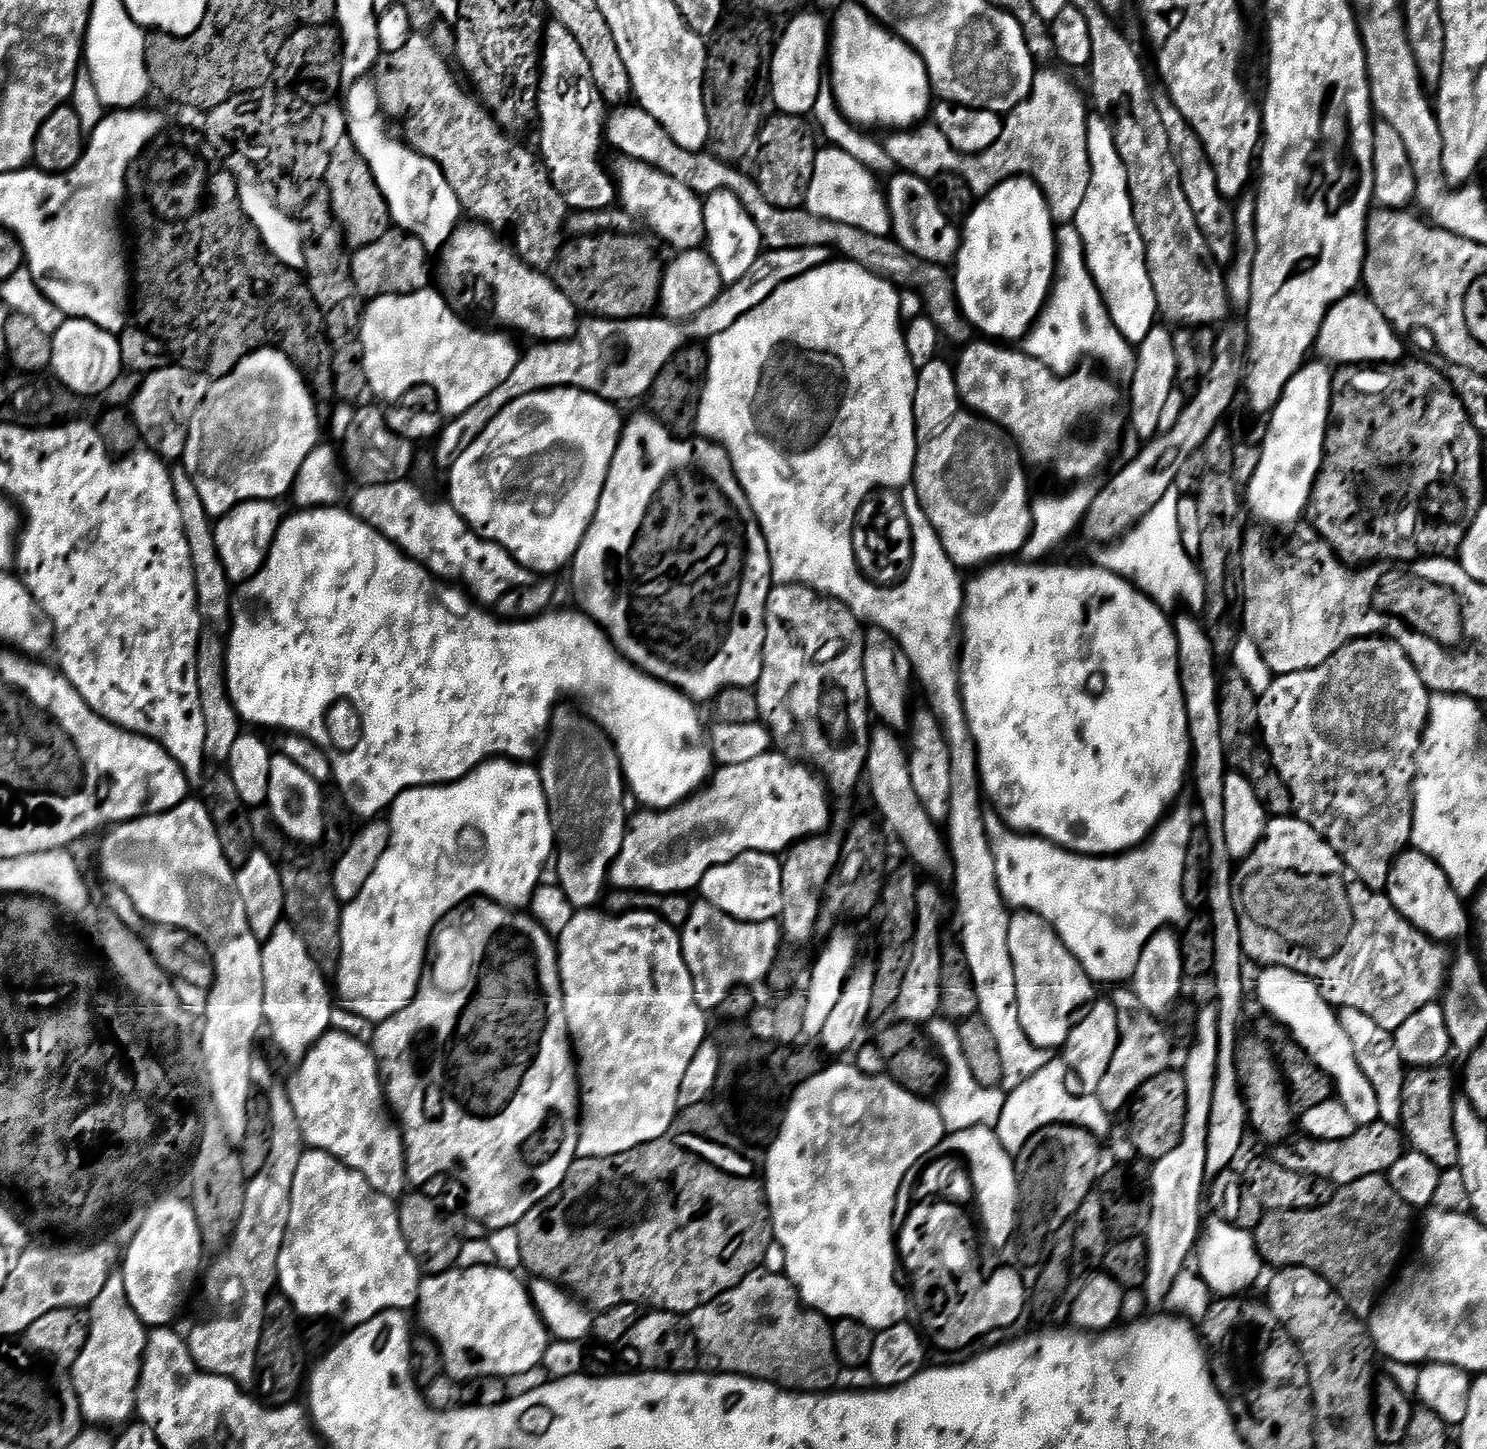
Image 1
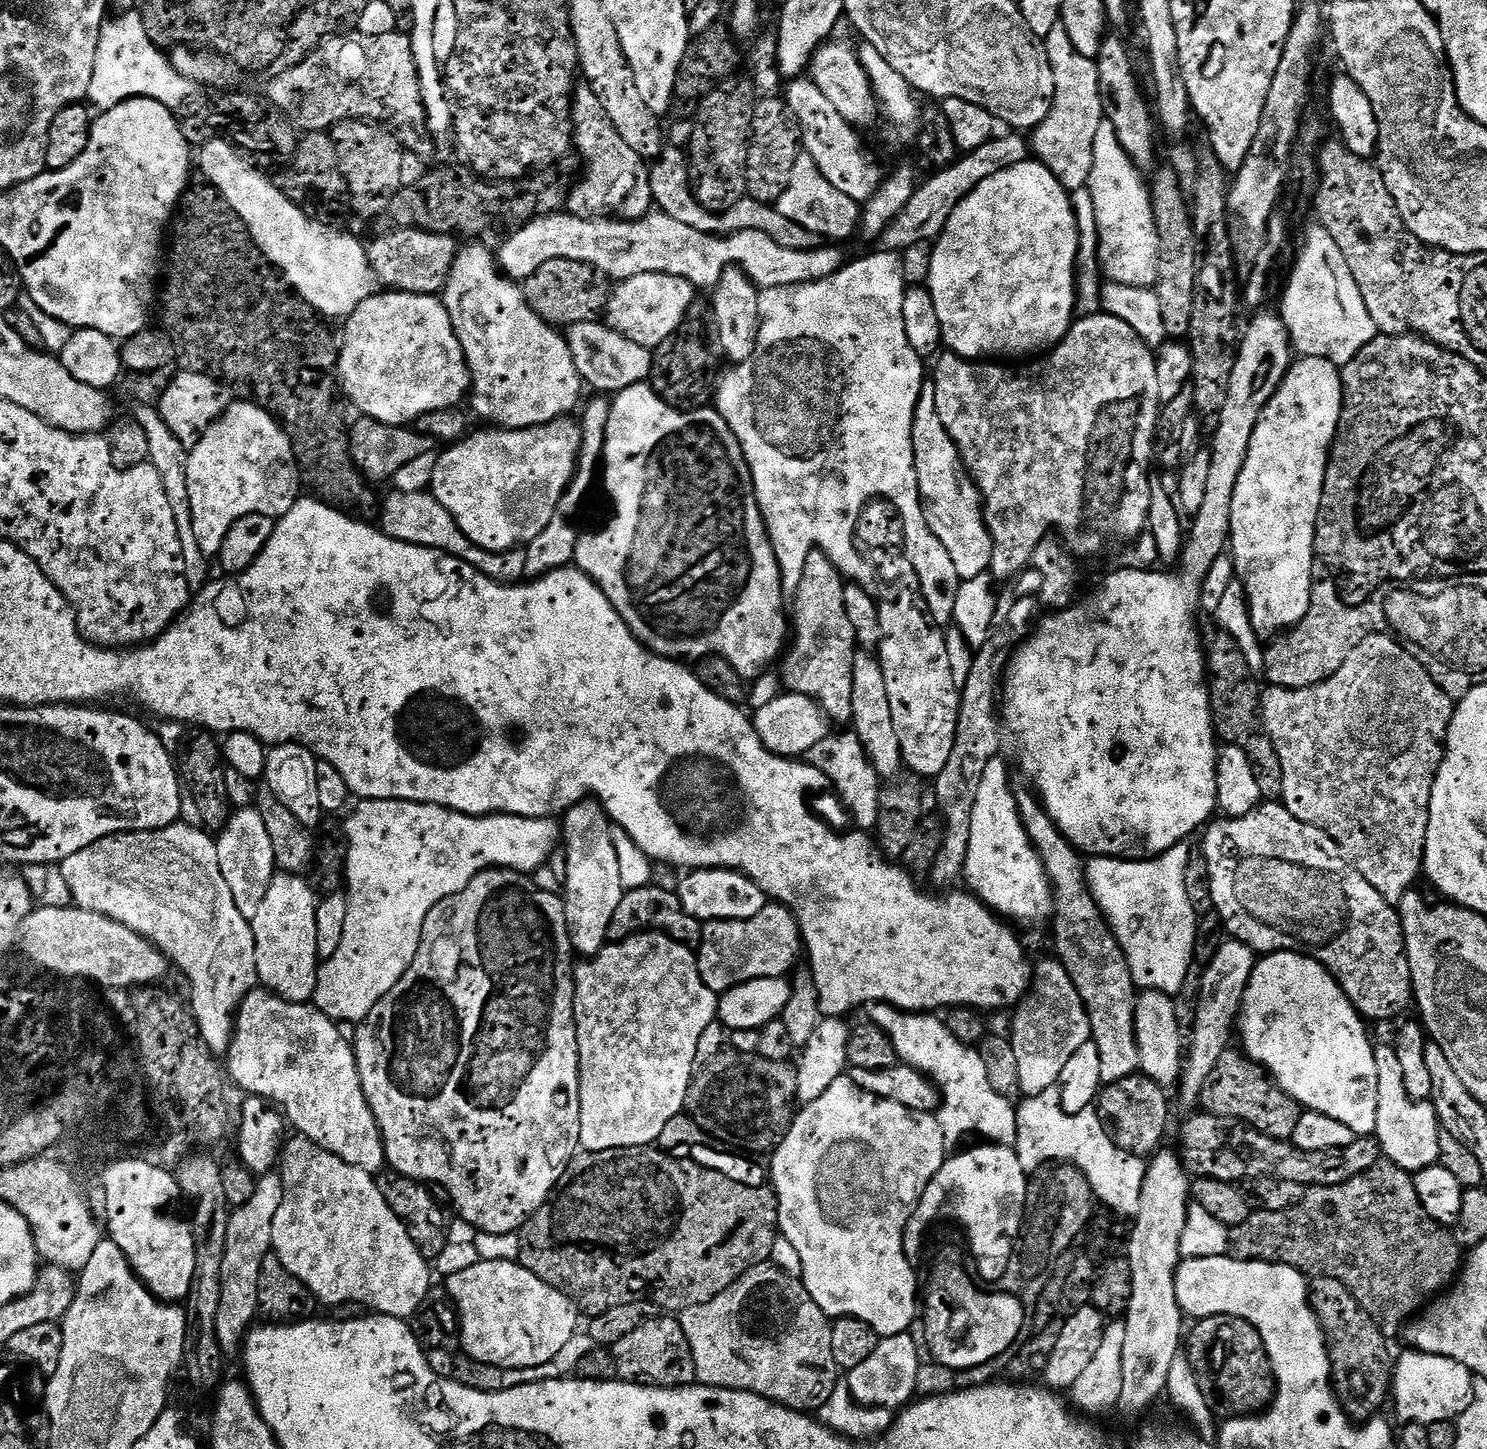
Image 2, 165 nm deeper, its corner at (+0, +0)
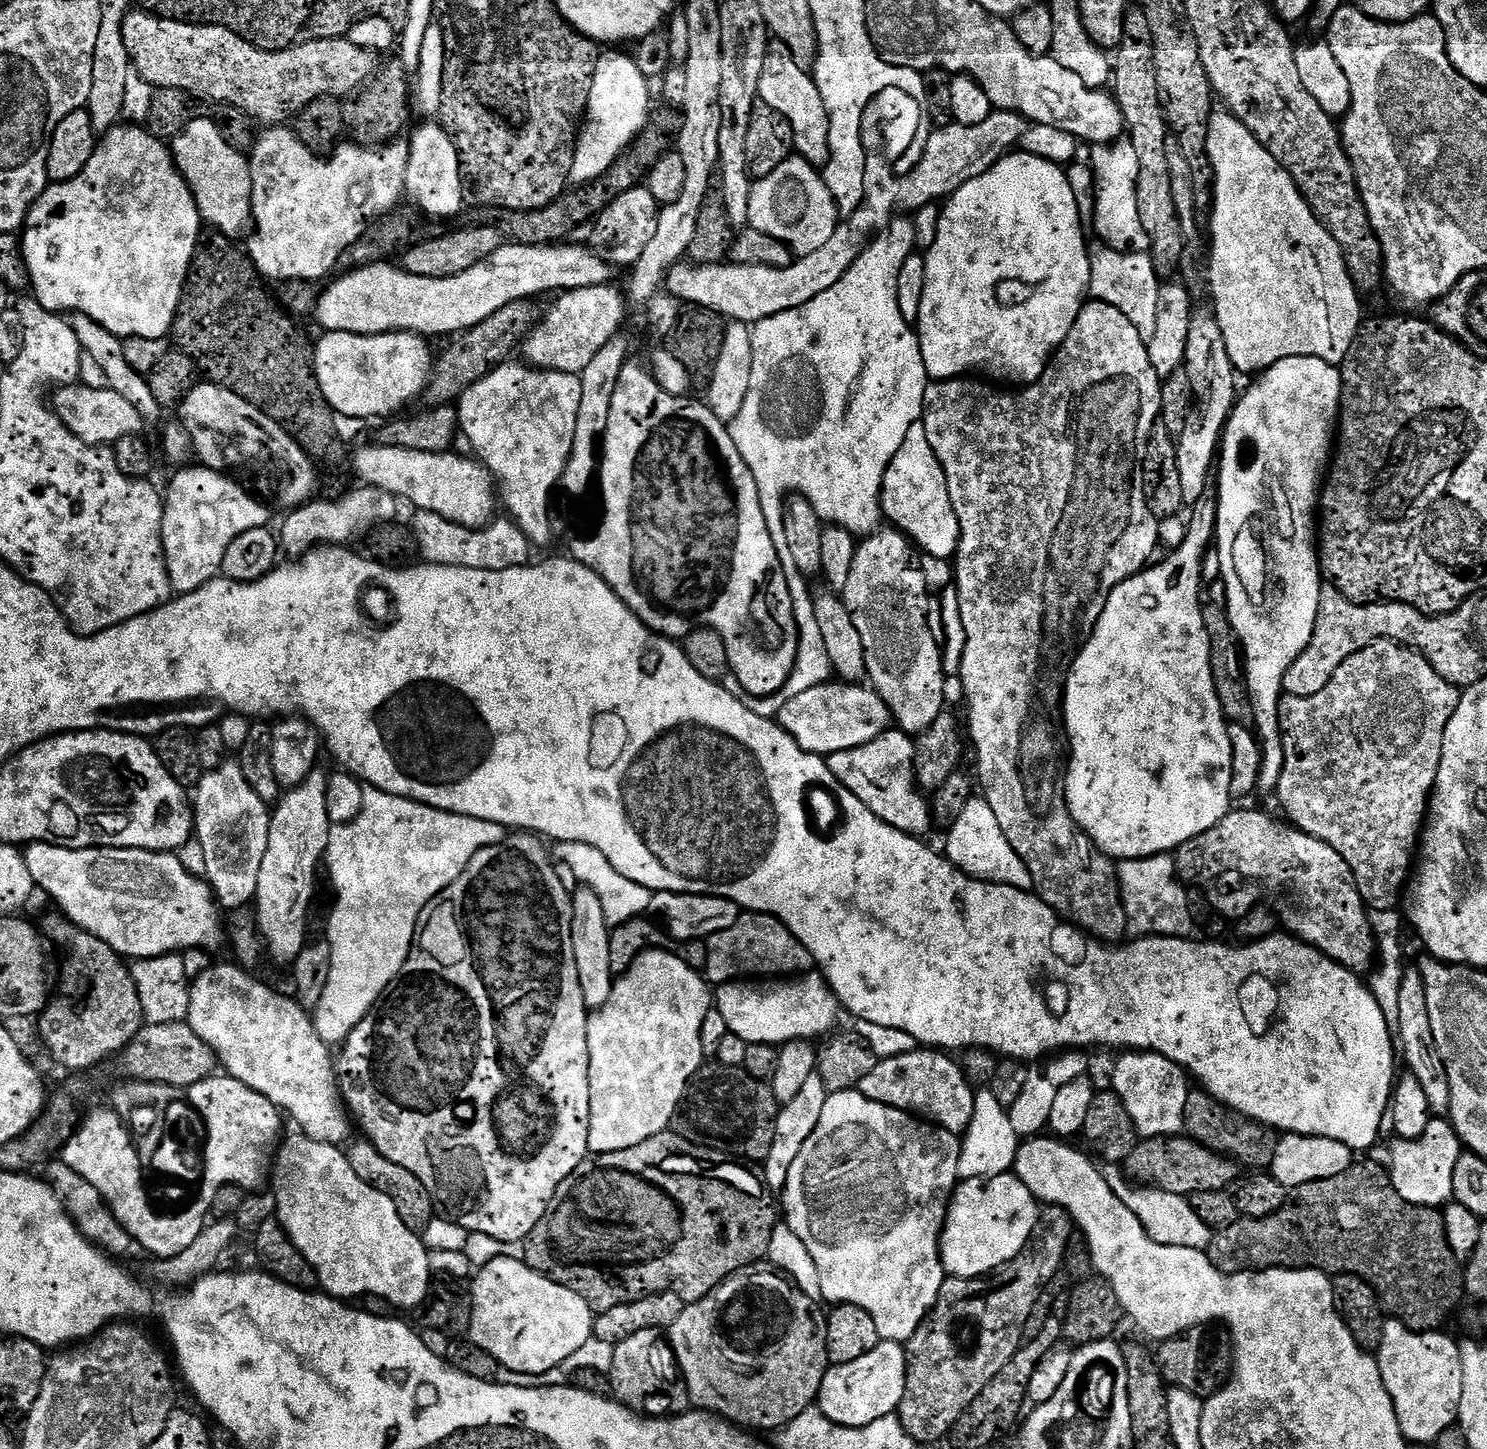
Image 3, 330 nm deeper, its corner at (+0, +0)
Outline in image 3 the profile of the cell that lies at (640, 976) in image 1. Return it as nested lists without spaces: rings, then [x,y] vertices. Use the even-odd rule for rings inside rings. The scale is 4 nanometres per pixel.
[[[654,948],[643,952],[625,972],[615,977],[610,998],[599,1010],[593,1011],[588,1018],[588,1045],[590,1046],[590,1138],[588,1139],[589,1153],[613,1152],[626,1150],[630,1146],[638,1146],[646,1142],[646,1138],[654,1138],[659,1132],[665,1131],[671,1125],[688,1083],[696,1077],[696,1071],[705,1063],[706,1057],[702,1050],[702,1022],[706,1022],[706,1014],[713,1011],[714,996],[710,984],[697,969],[691,968],[675,952],[666,952],[663,948]]]

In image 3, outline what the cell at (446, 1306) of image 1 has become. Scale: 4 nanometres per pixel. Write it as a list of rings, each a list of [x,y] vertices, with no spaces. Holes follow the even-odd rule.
[[[500,1256],[496,1260],[491,1260],[483,1265],[475,1273],[476,1281],[470,1284],[470,1295],[472,1297],[472,1321],[470,1322],[470,1330],[468,1336],[478,1346],[482,1346],[482,1350],[486,1350],[486,1354],[494,1354],[494,1358],[502,1367],[508,1367],[512,1371],[520,1371],[522,1374],[545,1374],[559,1368],[566,1359],[570,1358],[576,1350],[580,1350],[586,1342],[593,1337],[592,1326],[594,1323],[594,1313],[592,1307],[583,1300],[578,1294],[574,1294],[574,1290],[570,1290],[566,1286],[562,1286],[558,1282],[554,1282],[550,1278],[546,1278],[542,1274],[538,1274],[530,1265],[524,1263],[523,1259],[514,1256]]]

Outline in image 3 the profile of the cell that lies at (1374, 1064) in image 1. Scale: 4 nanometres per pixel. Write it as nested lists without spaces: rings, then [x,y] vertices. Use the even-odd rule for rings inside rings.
[[[1434,1118],[1426,1126],[1426,1134],[1422,1134],[1422,1138],[1397,1139],[1395,1143],[1390,1148],[1393,1154],[1390,1175],[1394,1190],[1398,1190],[1398,1194],[1402,1194],[1402,1198],[1406,1198],[1406,1202],[1411,1204],[1443,1209],[1453,1199],[1454,1166],[1462,1153],[1461,1142],[1451,1123],[1444,1118]]]

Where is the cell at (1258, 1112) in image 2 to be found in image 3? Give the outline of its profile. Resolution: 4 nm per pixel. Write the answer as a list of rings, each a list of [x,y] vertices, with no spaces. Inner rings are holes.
[[[1203,1090],[1189,1091],[1186,1098],[1186,1114],[1184,1115],[1184,1132],[1196,1143],[1224,1158],[1231,1158],[1252,1170],[1264,1170],[1271,1165],[1276,1149],[1277,1133],[1271,1128],[1247,1120],[1227,1109]]]

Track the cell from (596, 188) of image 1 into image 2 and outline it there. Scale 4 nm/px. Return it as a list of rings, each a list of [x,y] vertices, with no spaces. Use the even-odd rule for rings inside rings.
[[[586,82],[576,86],[572,101],[573,147],[582,156],[586,170],[582,182],[577,185],[575,183],[569,191],[566,205],[568,214],[593,219],[596,214],[594,204],[599,202],[601,196],[610,204],[620,198],[624,208],[632,204],[634,208],[626,214],[629,221],[646,216],[654,204],[649,178],[651,169],[647,161],[623,141],[614,124],[606,117],[606,110],[603,110],[598,96]]]

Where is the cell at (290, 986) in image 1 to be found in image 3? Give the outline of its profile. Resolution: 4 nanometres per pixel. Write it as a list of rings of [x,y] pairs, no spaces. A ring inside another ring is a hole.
[[[314,770],[302,783],[289,788],[271,809],[270,842],[262,871],[258,874],[258,890],[254,901],[255,923],[263,947],[284,966],[291,965],[304,949],[308,932],[308,907],[316,892],[316,867],[321,867],[328,851],[328,815],[326,786],[328,776]]]

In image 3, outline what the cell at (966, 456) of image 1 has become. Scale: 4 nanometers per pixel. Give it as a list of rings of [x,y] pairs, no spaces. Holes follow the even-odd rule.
[[[923,423],[910,426],[902,446],[884,475],[884,488],[880,492],[880,507],[893,525],[913,541],[917,549],[929,552],[940,560],[951,561],[960,544],[958,514],[950,502],[950,490],[946,486],[944,468],[938,462],[930,442],[926,438]]]

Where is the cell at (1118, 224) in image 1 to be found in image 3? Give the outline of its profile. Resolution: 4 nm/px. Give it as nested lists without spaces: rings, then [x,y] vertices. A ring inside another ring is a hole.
[[[1124,138],[1093,152],[1096,153],[1090,159],[1090,167],[1096,178],[1095,235],[1119,252],[1148,252],[1148,235],[1138,216],[1138,154],[1134,154],[1132,141]]]

